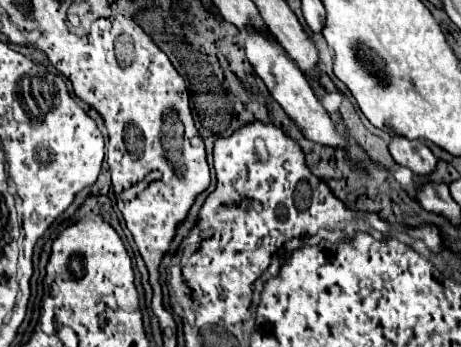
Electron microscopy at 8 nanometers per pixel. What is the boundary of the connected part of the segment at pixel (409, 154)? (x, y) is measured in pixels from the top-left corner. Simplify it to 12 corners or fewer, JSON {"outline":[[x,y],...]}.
{"outline":[[390,142],[392,158],[416,174],[430,174],[436,156],[424,142]]}

